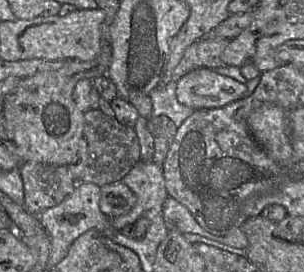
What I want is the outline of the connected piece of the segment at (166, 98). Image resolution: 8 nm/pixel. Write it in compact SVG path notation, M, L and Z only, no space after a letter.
M170 81L165 87L157 86L150 93L152 117L167 116L179 128L195 110L181 104L176 95L177 82Z

